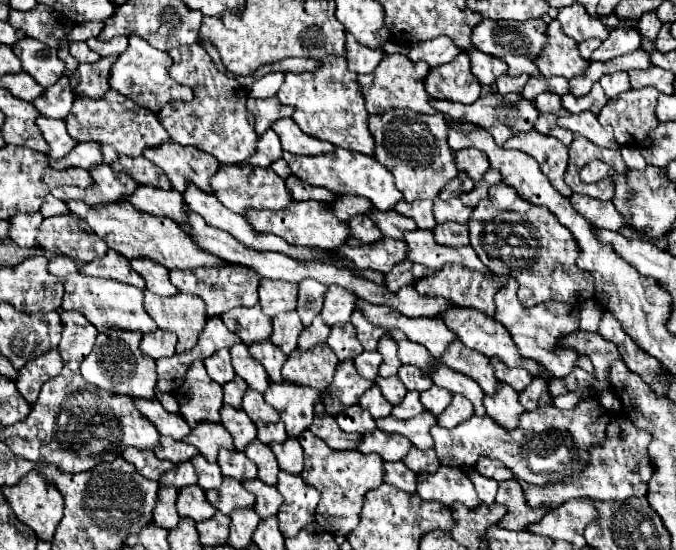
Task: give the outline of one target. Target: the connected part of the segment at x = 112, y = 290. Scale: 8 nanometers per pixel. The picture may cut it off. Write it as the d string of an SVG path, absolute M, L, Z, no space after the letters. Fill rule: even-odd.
M51 258L49 260L49 272L59 276L65 284L65 294L61 300L63 310L75 310L83 314L97 332L103 330L127 330L127 332L153 332L157 330L155 322L151 322L149 314L143 310L143 290L135 286L127 286L121 282L111 282L103 278L87 278L79 274L79 268L75 260L71 258Z

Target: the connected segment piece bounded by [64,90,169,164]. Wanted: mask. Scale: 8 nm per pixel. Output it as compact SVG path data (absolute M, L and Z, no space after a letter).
M109 90L103 98L75 98L71 114L65 118L67 132L77 142L99 142L103 152L103 162L113 164L119 154L141 156L145 148L155 148L169 140L167 130L161 126L155 112L141 108L131 102L131 98L123 98L119 92Z

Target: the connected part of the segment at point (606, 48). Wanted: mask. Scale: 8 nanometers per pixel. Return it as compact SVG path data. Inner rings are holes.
M619 26L617 30L611 30L609 38L593 52L591 60L609 60L621 54L635 52L641 44L641 34L637 30L626 26Z

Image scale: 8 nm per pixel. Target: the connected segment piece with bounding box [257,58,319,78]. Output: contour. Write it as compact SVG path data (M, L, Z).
M287 58L287 60L279 60L267 66L261 66L261 70L257 72L257 78L269 72L303 72L303 70L315 70L319 68L317 60L301 60L301 58Z

